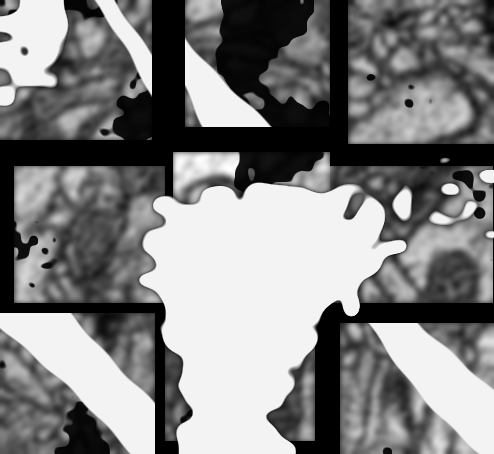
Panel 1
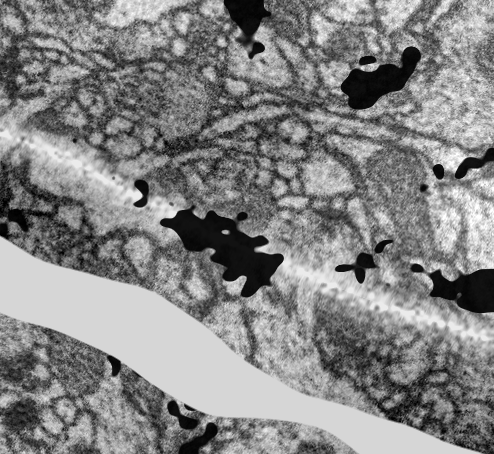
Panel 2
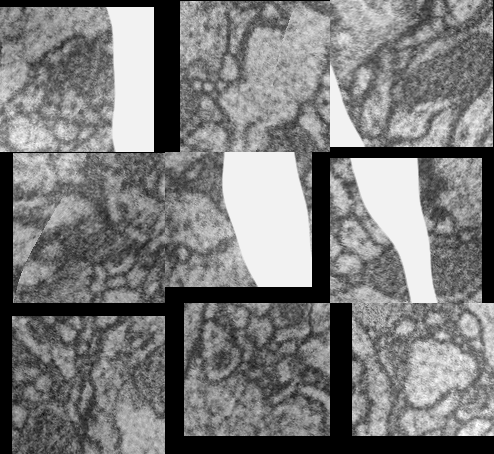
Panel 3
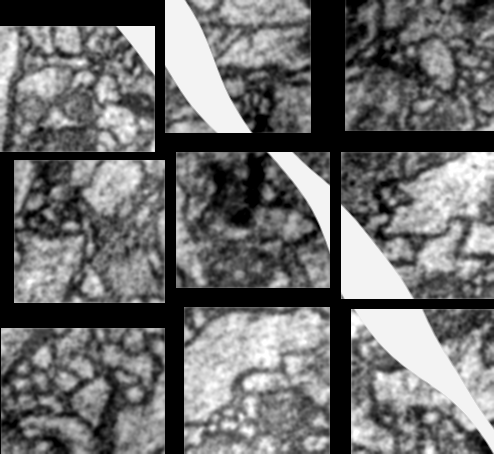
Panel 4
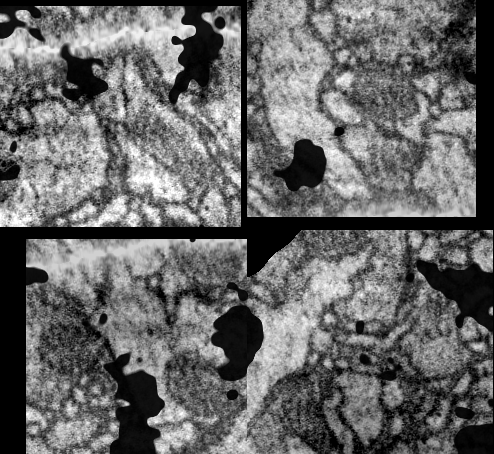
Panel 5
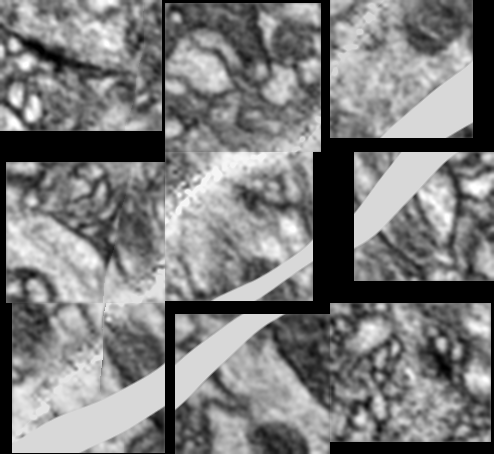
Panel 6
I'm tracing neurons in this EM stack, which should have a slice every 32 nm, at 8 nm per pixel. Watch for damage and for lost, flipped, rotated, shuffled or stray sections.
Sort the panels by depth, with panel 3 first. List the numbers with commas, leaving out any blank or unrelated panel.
3, 2, 1, 5, 6, 4

